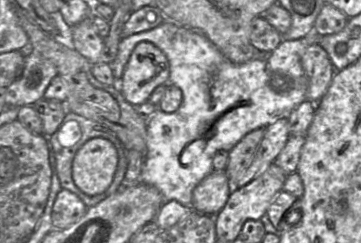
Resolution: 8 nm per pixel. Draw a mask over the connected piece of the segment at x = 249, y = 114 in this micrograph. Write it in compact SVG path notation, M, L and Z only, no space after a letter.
M165 20L163 23L153 29L140 33L135 33L120 40L117 55L110 64L111 69L113 71L113 75L117 81L121 79L123 70L130 58L133 49L138 43L143 41L154 44L165 54L169 62L169 83L177 86L182 91L182 103L175 112L166 113L157 107L152 116L146 122L147 149L145 153L145 161L141 171L141 182L157 188L164 196L166 201L175 200L184 205L185 207L192 207L192 192L194 188L214 170L212 160L215 152L222 149L230 151L249 132L257 128L266 128L270 124L274 123L276 120L282 117L287 117L287 115L291 111L293 111L300 103L307 100L307 78L301 64L301 55L309 45L316 43L316 39L314 39L314 34L296 40L283 39L279 46L271 52L268 58L253 58L243 64L235 64L229 59L227 59L203 34L183 27L178 23L172 22L170 20Z

